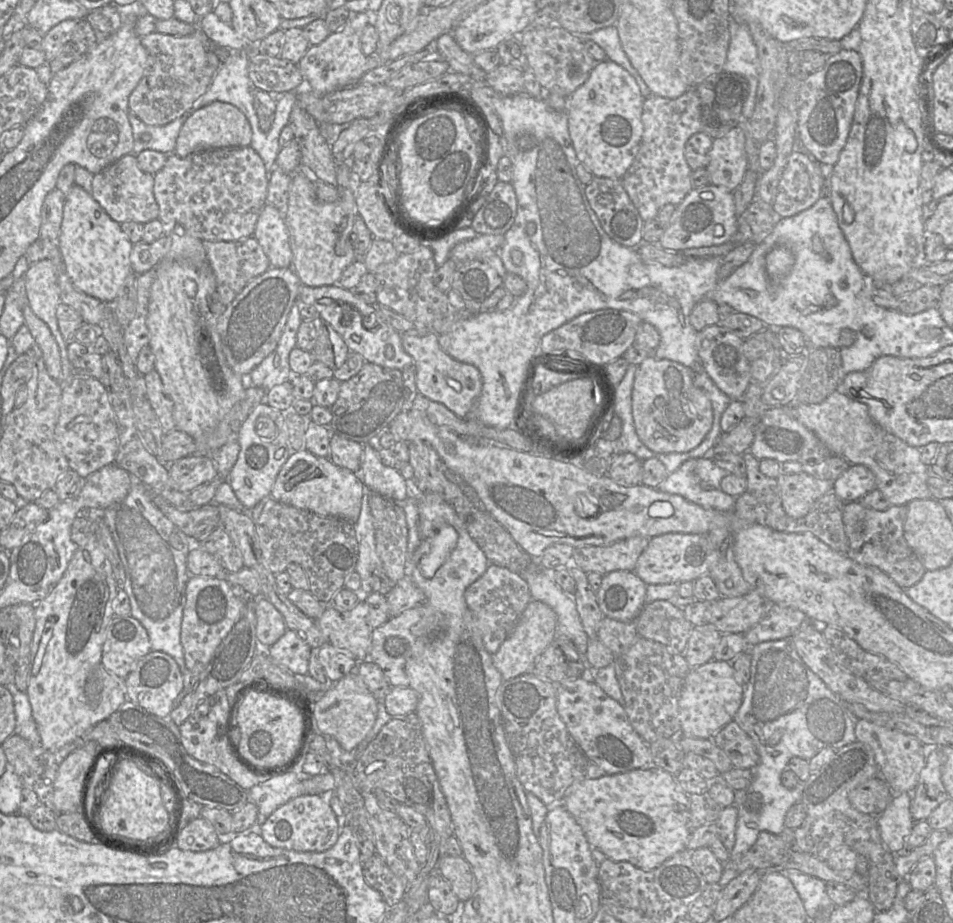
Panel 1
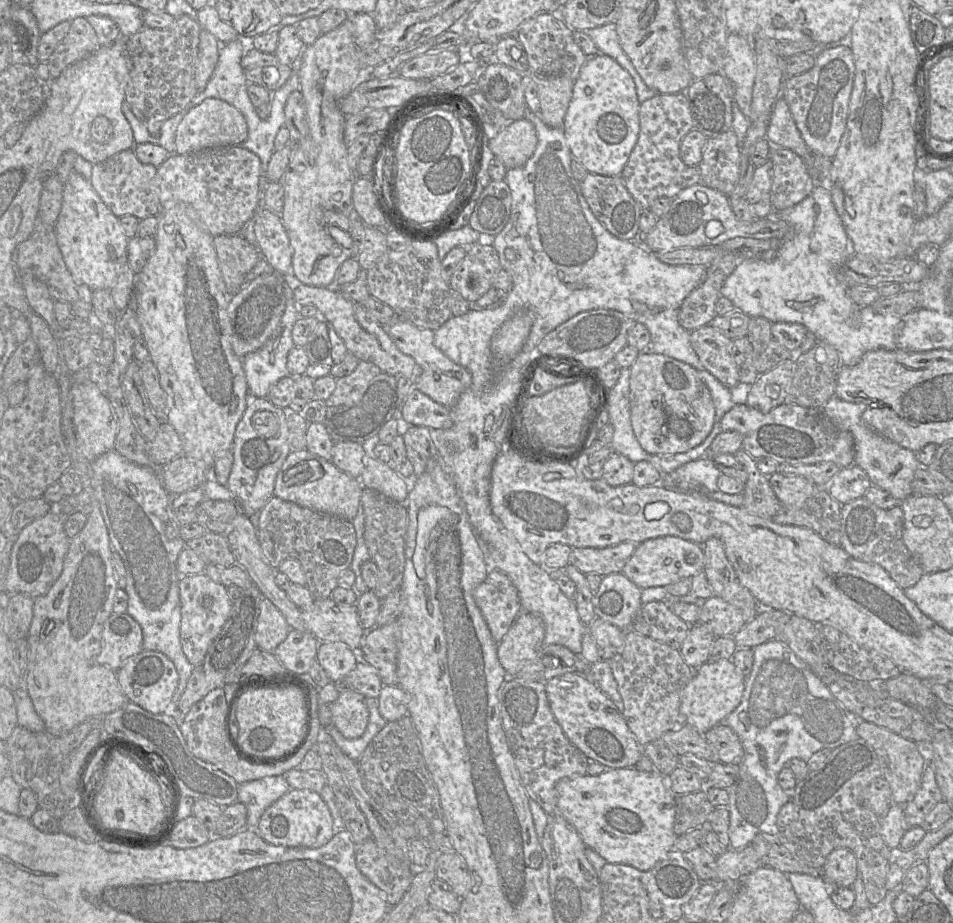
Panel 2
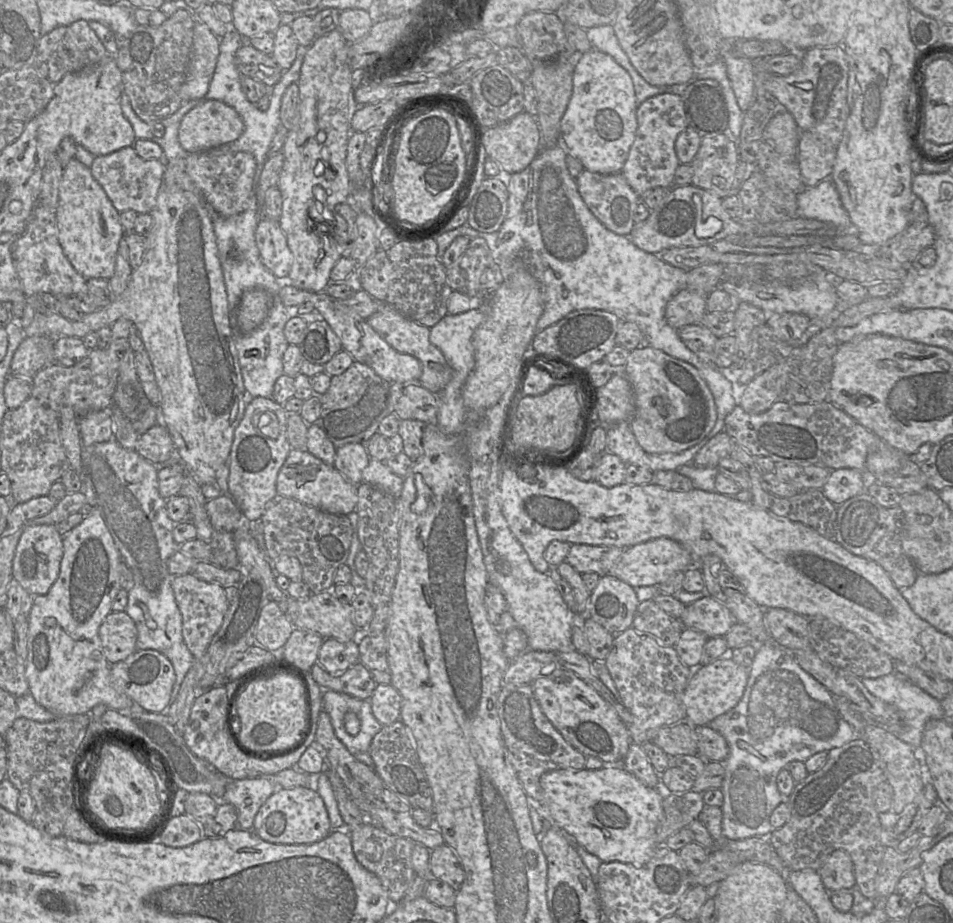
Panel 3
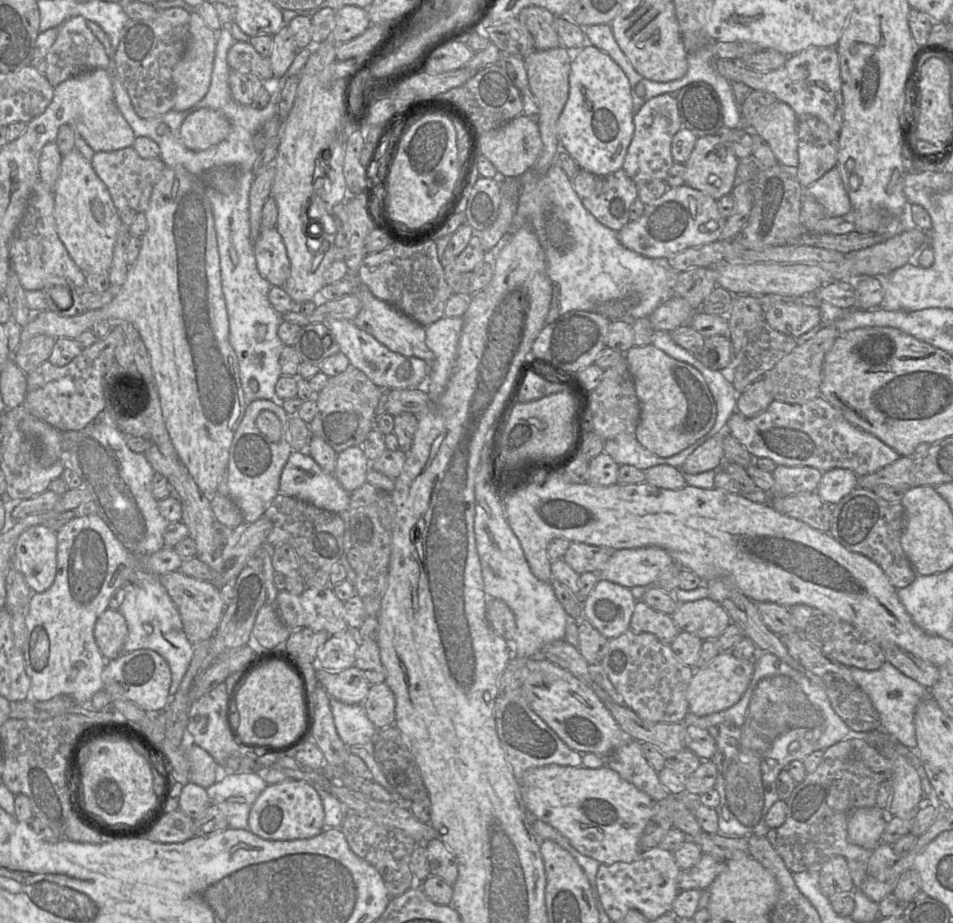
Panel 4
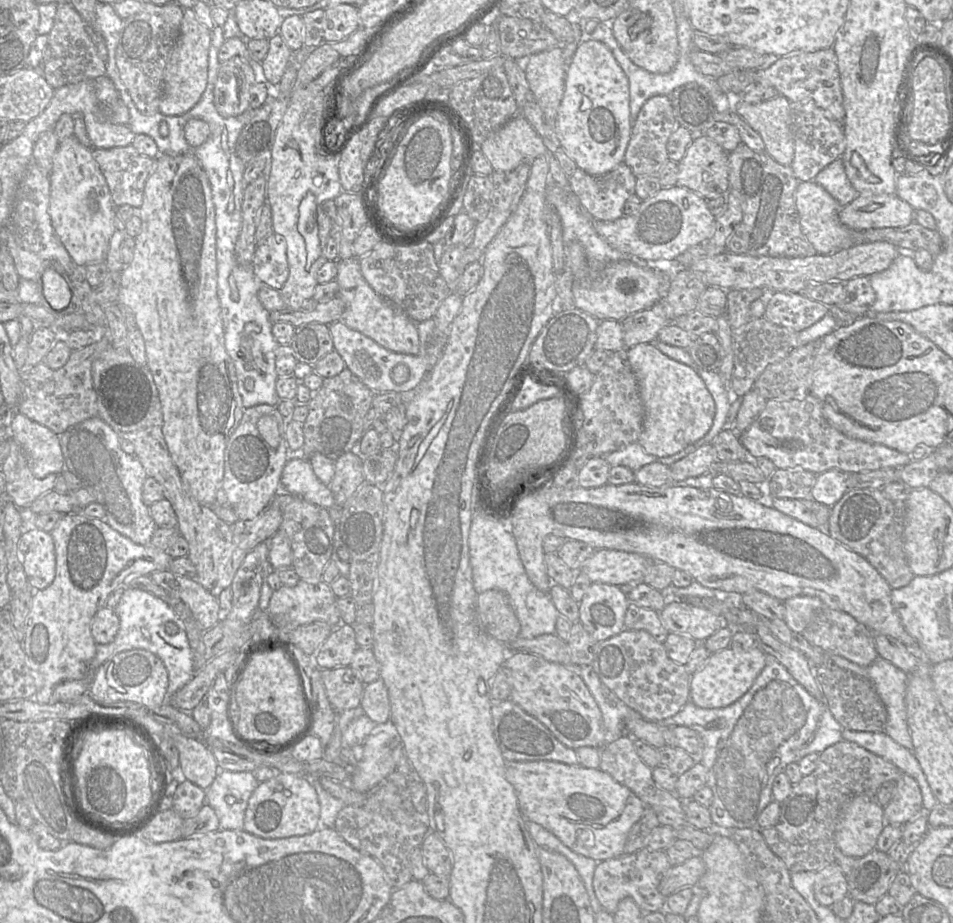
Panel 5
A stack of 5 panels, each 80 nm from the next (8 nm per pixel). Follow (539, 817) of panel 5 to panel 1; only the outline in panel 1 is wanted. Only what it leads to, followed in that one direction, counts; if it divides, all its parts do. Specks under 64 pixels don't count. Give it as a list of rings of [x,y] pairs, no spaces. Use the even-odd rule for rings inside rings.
[[[657,766],[632,769],[623,773],[605,774],[604,776],[595,779],[585,777],[584,779],[576,780],[566,790],[562,804],[580,824],[592,848],[598,848],[607,856],[607,858],[613,861],[627,861],[644,871],[651,871],[659,867],[664,861],[672,857],[675,853],[686,849],[686,841],[691,833],[691,830],[688,828],[688,821],[690,819],[689,795],[681,789],[676,781],[675,775]]]

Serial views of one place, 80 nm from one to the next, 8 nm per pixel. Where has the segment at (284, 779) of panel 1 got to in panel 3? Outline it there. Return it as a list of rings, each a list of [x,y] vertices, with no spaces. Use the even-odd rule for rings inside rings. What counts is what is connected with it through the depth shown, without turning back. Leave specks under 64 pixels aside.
[[[270,778],[229,781],[221,801],[232,804],[236,808],[235,829],[253,830],[257,812],[277,789],[277,785]]]

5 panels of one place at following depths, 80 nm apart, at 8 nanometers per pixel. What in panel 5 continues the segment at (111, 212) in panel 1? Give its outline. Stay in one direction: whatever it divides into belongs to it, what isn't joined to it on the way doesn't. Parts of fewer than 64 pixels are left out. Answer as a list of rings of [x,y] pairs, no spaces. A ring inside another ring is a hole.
[[[132,145],[93,148],[92,156],[107,182],[114,206],[128,204],[139,209],[155,159],[141,155]]]

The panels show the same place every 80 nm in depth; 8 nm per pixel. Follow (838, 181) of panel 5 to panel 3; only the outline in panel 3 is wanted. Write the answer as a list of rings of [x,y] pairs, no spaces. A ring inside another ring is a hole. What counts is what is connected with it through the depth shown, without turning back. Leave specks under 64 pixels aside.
[[[830,178],[797,194],[797,217],[832,224],[837,233],[855,233],[839,193]]]

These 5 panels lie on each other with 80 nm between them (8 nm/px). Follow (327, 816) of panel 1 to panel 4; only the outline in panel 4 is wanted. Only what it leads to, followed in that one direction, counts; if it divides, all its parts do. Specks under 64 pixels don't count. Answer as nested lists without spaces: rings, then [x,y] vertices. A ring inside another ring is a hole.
[[[286,779],[267,785],[258,796],[248,816],[248,829],[266,840],[308,839],[326,829],[324,817],[323,804],[314,787],[305,781]]]

